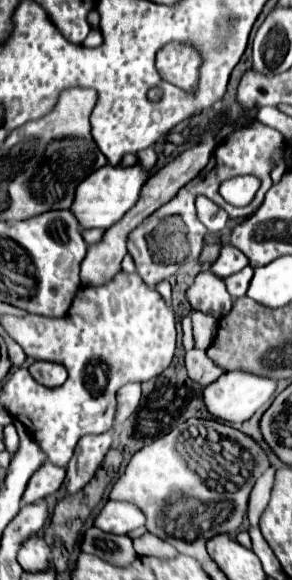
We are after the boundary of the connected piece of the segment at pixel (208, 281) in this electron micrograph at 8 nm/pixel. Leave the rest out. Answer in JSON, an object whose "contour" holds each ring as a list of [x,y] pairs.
{"contour":[[[202,271],[196,275],[192,287],[186,291],[186,297],[194,309],[210,313],[214,317],[224,317],[232,309],[232,297],[226,291],[226,285],[212,271]]]}

